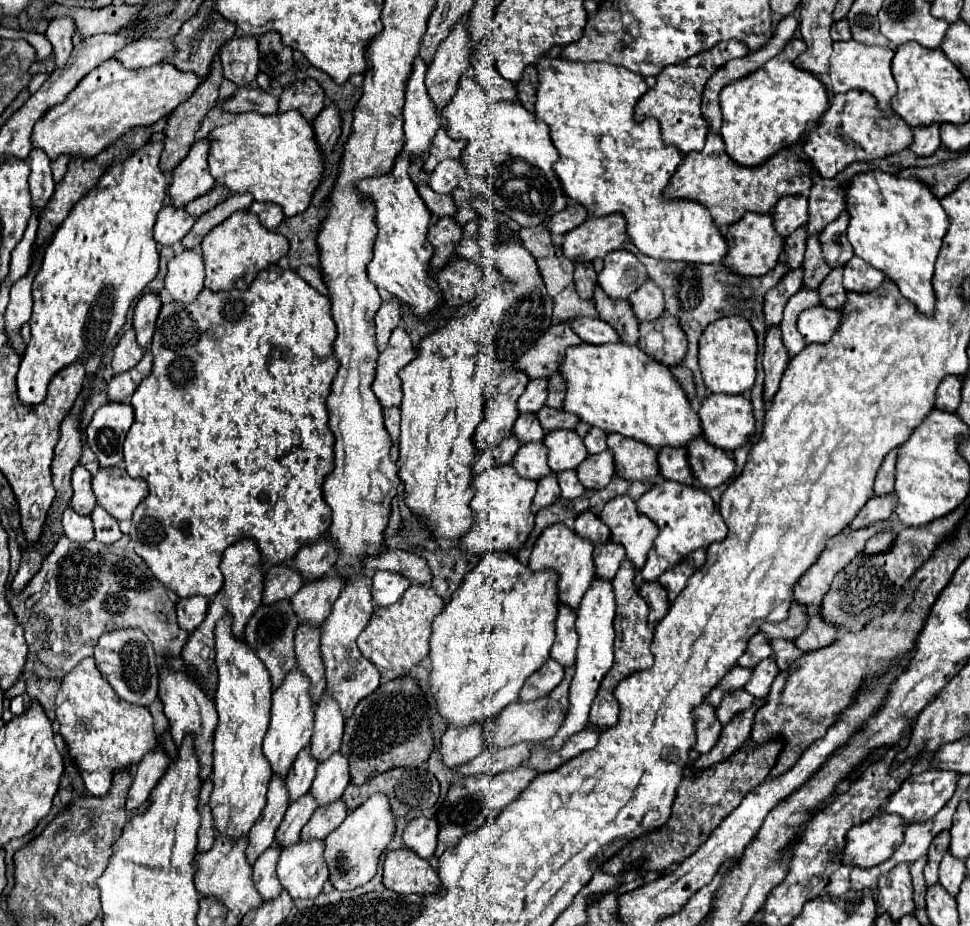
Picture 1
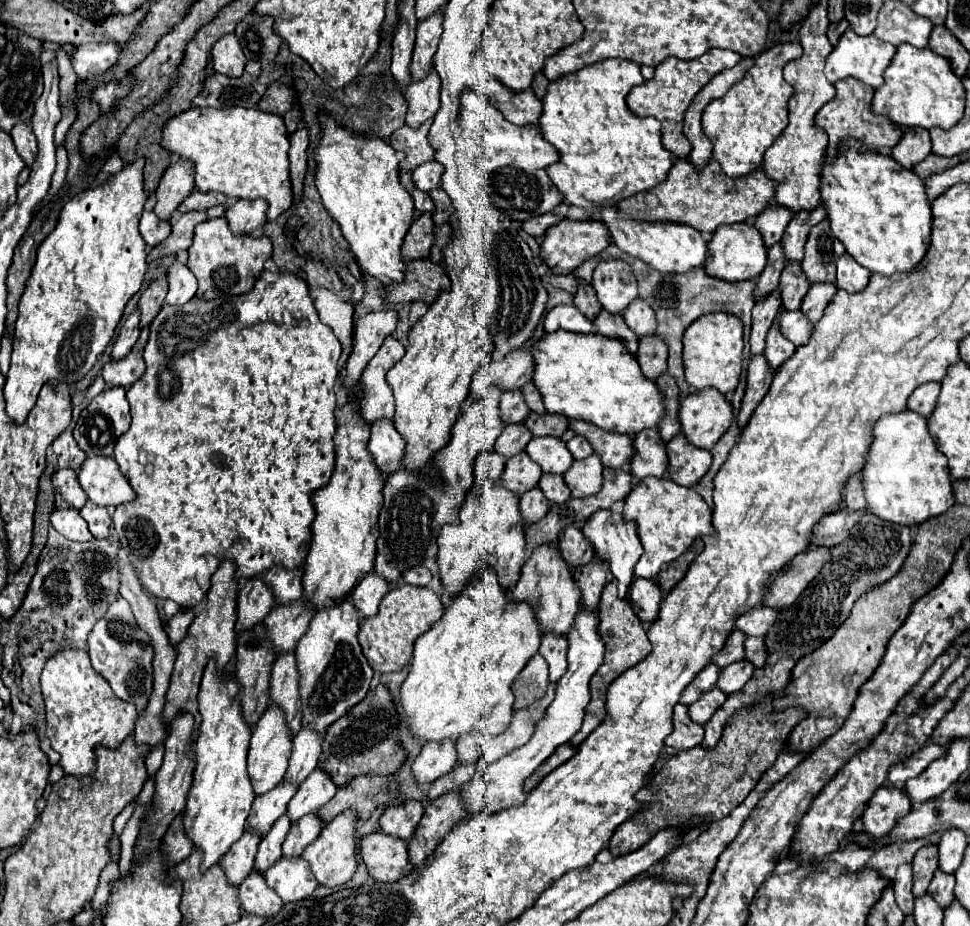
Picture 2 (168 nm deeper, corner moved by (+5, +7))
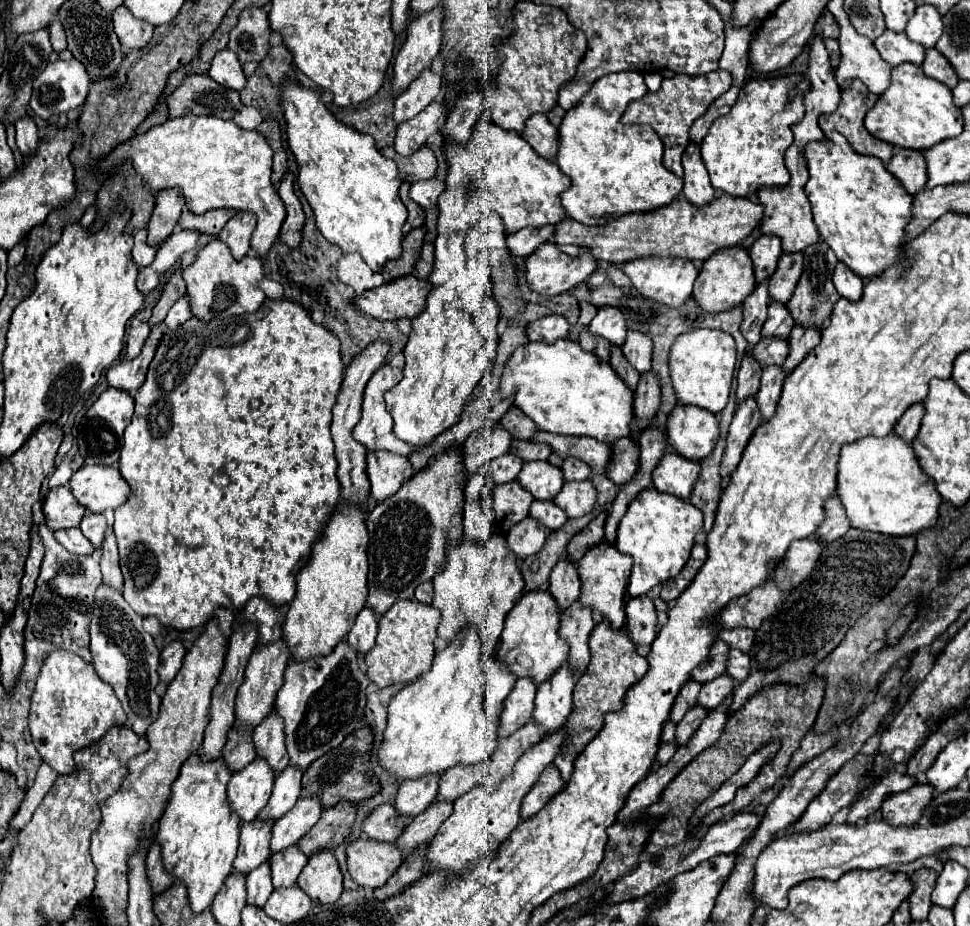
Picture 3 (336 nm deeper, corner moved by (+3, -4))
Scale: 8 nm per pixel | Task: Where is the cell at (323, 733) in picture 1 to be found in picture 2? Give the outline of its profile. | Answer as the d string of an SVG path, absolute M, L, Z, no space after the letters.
M305 730L293 738L293 752L289 756L289 768L285 780L299 786L315 768L321 756L321 736L315 730Z

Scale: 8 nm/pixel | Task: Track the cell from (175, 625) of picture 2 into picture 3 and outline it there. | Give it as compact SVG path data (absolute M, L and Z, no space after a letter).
M179 639L171 641L169 645L165 645L165 649L161 651L161 665L159 665L159 677L163 681L173 681L173 677L179 673L179 667L183 665L183 657L185 657L185 647Z

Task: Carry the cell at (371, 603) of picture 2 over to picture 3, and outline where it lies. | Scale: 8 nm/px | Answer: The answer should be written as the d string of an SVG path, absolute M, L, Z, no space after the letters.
M365 605L355 619L355 625L347 635L347 641L351 643L351 647L359 651L359 655L365 655L375 645L375 637L377 637L377 613L373 611L373 607Z

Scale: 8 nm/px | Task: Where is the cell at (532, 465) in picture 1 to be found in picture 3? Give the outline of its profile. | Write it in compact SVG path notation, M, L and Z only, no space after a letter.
M515 479L511 483L495 485L495 489L485 487L481 493L481 507L487 515L493 515L493 525L501 531L523 521L529 515L529 505L533 503L531 493Z

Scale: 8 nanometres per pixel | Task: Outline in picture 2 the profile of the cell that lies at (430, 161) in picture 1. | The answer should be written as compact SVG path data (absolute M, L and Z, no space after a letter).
M427 120L425 124L421 124L419 128L397 128L391 136L389 136L389 146L395 150L405 152L405 160L401 162L403 170L413 170L423 162L431 162L435 150L431 148L431 144L427 142L427 132L429 132L431 120Z

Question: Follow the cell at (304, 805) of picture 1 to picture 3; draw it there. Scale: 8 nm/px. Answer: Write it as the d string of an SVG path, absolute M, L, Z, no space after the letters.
M267 859L263 865L259 865L247 875L247 903L263 907L271 891L273 891L273 883L271 883L269 859Z

